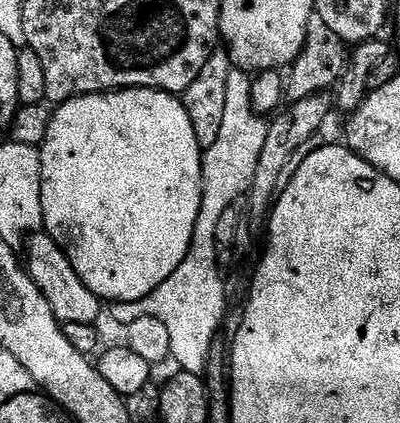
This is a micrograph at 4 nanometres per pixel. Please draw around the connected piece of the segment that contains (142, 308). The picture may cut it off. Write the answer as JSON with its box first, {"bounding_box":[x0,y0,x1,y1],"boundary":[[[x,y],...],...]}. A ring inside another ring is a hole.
{"bounding_box":[108,69,268,375],"boundary":[[[231,69],[220,137],[216,139],[216,144],[205,147],[202,156],[200,216],[196,216],[192,244],[180,268],[176,268],[176,272],[172,272],[160,288],[144,296],[144,300],[116,302],[108,310],[122,328],[132,324],[132,320],[140,320],[140,316],[156,316],[156,320],[161,320],[168,327],[168,336],[172,336],[171,355],[179,358],[183,371],[188,374],[205,375],[209,349],[220,337],[226,321],[228,286],[224,278],[222,282],[222,270],[218,267],[218,229],[222,226],[226,210],[249,195],[250,185],[256,176],[256,164],[260,164],[260,151],[268,136],[267,119],[255,110],[250,99],[251,81],[247,71]]]}

